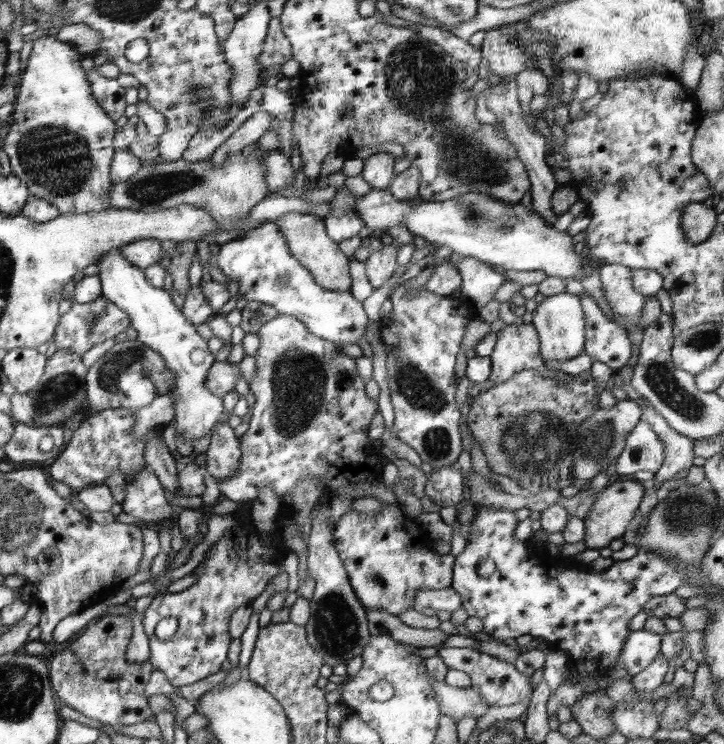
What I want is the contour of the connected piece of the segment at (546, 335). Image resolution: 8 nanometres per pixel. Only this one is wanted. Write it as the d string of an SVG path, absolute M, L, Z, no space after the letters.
M567 292L545 297L533 312L531 324L540 336L541 356L545 360L572 360L584 352L584 314L580 296Z

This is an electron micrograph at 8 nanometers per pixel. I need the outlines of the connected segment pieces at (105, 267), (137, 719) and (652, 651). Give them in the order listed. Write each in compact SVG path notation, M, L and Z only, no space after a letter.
M122 250L113 251L96 265L100 269L97 276L101 279L102 296L120 307L120 311L129 317L130 325L136 329L137 340L158 352L164 358L168 370L174 374L172 389L168 394L174 400L176 437L184 434L186 442L192 444L192 440L210 435L212 426L222 416L222 398L206 387L209 369L215 361L215 356L208 350L208 340L202 338L197 326L178 309L168 291L151 284L144 270L133 266Z
M109 614L101 616L99 621L88 626L82 635L76 635L70 645L56 653L50 659L50 679L53 680L54 690L59 701L68 707L82 713L85 717L100 721L112 727L128 726L142 723L154 713L152 712L146 694L143 694L146 684L153 672L149 660L132 662L126 659L126 648L132 637L132 621L126 615Z
M646 629L630 632L622 652L621 663L626 666L628 674L634 676L645 670L656 658L660 650L660 634Z

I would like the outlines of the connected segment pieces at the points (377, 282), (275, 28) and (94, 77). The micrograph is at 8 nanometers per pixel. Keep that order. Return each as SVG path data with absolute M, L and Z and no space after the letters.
M395 244L384 245L382 250L372 250L368 256L365 263L366 275L374 289L384 286L399 268L396 263L397 248Z
M272 17L269 22L269 32L262 48L261 64L268 69L272 64L281 64L292 58L292 46L282 32L280 18Z
M92 68L88 72L90 83L93 86L93 94L98 102L113 119L122 118L127 106L124 100L126 88L123 88L116 79L99 74L96 68Z

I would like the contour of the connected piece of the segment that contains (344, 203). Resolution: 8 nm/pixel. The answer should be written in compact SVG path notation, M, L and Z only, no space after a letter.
M345 184L335 190L334 198L329 202L329 215L324 221L328 236L334 242L355 237L366 226L355 214L355 207L361 198L351 194Z

